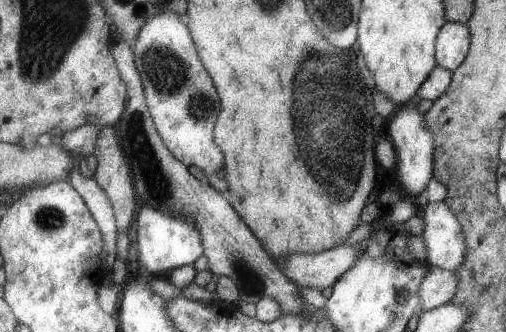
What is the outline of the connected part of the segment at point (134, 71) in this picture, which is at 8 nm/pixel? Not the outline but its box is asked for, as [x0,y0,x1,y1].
[111,30,312,314]

